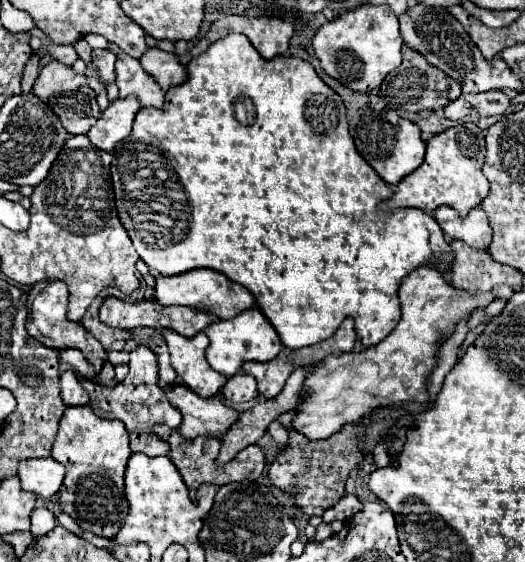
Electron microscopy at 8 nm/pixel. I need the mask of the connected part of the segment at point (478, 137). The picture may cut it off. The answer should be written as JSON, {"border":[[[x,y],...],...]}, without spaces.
{"border":[[[462,123],[442,133],[436,133],[426,143],[424,163],[414,173],[404,177],[404,181],[400,181],[400,185],[394,189],[392,199],[382,203],[380,207],[388,211],[416,207],[426,213],[432,213],[440,205],[450,205],[462,217],[466,217],[468,211],[478,207],[480,201],[490,191],[490,183],[482,173],[484,155],[486,155],[484,131],[474,123]]]}

